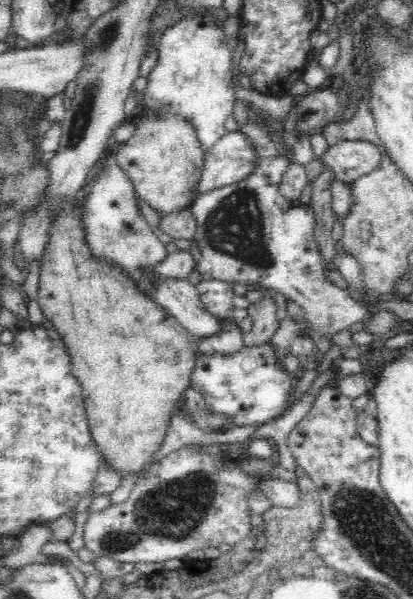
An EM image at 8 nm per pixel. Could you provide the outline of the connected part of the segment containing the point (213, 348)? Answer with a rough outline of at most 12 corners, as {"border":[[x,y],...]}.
{"border":[[238,322],[197,340],[197,355],[229,356],[243,346]]}

